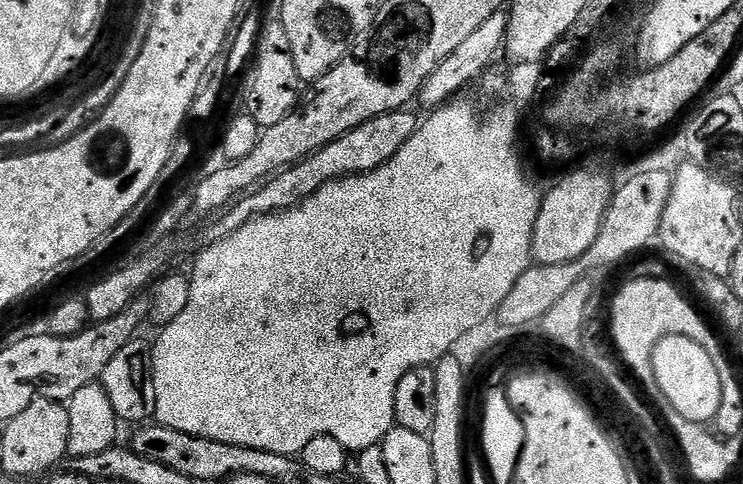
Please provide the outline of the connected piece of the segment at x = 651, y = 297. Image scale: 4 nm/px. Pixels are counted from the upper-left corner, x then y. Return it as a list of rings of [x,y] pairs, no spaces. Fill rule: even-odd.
[[[645,278],[643,282],[634,284],[631,281],[622,283],[620,291],[615,293],[616,304],[616,338],[620,341],[624,355],[631,364],[640,364],[640,360],[652,360],[654,346],[667,336],[681,336],[688,332],[688,338],[696,336],[696,342],[713,340],[717,333],[702,317],[696,313],[693,301],[676,296],[672,288],[666,284],[656,284]]]

